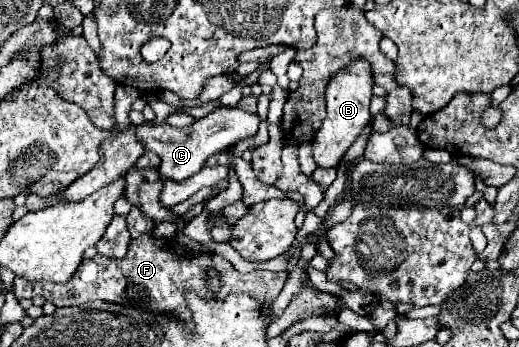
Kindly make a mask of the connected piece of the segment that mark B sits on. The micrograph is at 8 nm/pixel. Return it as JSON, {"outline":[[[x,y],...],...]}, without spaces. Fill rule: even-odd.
{"outline":[[[363,58],[351,60],[347,68],[341,68],[327,84],[325,90],[325,102],[327,102],[327,118],[323,120],[321,128],[317,130],[313,138],[313,158],[317,166],[321,168],[335,168],[341,160],[341,156],[347,152],[347,148],[357,140],[357,136],[363,132],[363,128],[369,124],[369,102],[373,96],[373,72],[371,64],[367,64]]]}

